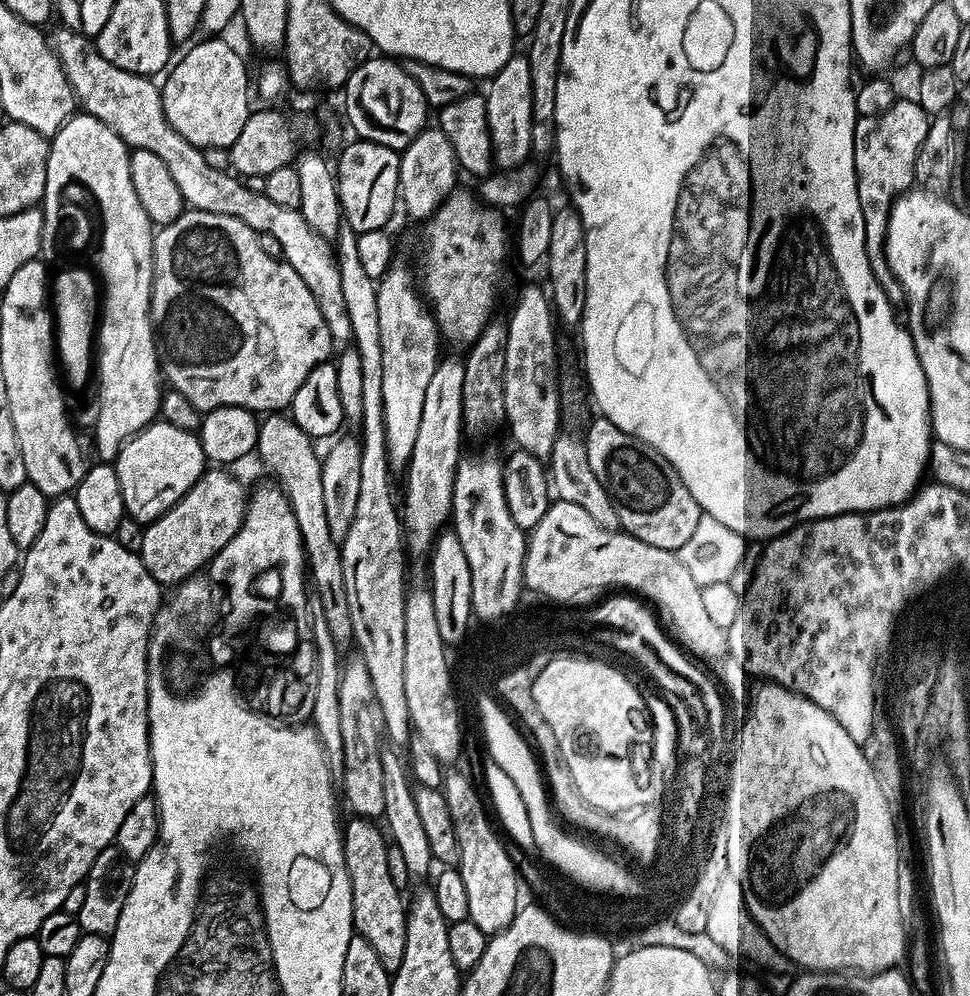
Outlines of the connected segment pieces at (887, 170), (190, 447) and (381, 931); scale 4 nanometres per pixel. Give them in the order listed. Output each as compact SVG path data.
M900 98L882 114L859 117L854 130L854 170L858 202L862 202L862 222L866 226L866 258L870 258L870 270L874 270L874 278L878 278L880 288L894 306L904 304L904 291L886 262L886 230L892 203L913 187L915 159L926 139L929 123L930 117L919 102Z
M164 420L147 424L137 436L131 436L114 461L118 486L122 486L125 513L145 526L170 510L198 482L206 470L204 451L196 432L178 430Z
M352 818L349 824L347 821L342 831L346 870L352 883L352 927L355 935L362 936L370 946L374 946L378 958L382 958L382 966L391 974L402 966L402 958L406 954L408 914L406 900L400 897L403 896L402 889L394 886L394 878L390 878L386 863L389 841L379 823L363 818Z

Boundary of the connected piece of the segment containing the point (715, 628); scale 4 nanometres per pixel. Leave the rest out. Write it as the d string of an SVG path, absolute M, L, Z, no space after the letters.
M558 499L549 503L542 522L530 529L526 539L524 586L529 593L537 592L558 604L575 599L578 606L585 606L605 594L627 590L651 605L665 632L689 656L700 662L720 662L728 655L727 631L709 617L702 603L702 588L682 566L677 553L650 546L650 542L642 542L623 530L606 530L582 506Z

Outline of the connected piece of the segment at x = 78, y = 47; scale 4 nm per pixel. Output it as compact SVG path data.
M63 26L57 27L56 33L51 33L50 43L53 48L56 49L56 57L62 62L62 70L66 74L66 78L70 82L70 86L74 90L79 107L83 109L85 113L94 118L98 118L102 122L106 122L106 126L110 126L110 130L114 130L114 134L118 134L118 138L122 138L122 142L127 144L129 149L137 148L138 150L150 150L150 154L154 154L158 158L162 158L162 162L166 165L166 170L170 170L170 175L174 177L174 183L178 185L178 190L182 190L182 198L185 205L189 209L198 212L209 212L210 214L226 214L230 218L238 218L238 222L246 222L246 226L250 226L257 232L269 232L274 238L278 238L278 246L282 246L282 259L285 260L290 266L294 266L294 270L298 273L298 278L302 278L302 282L306 282L306 287L310 289L310 294L314 294L314 302L318 302L318 310L322 310L322 318L326 318L326 326L330 326L330 338L333 345L336 346L348 346L352 344L352 327L350 326L350 314L346 314L346 301L342 294L342 278L338 274L338 266L336 265L336 253L333 245L329 241L325 240L323 236L320 236L313 228L306 223L306 218L302 218L302 214L295 208L287 208L286 206L278 206L275 202L270 202L270 198L266 198L262 192L255 192L250 190L244 184L243 179L237 178L231 171L228 170L214 170L214 166L206 166L206 158L203 151L196 148L190 142L186 142L186 138L182 138L182 134L178 134L174 130L174 126L170 126L170 122L166 122L166 114L162 110L162 98L160 97L161 85L157 83L155 79L147 76L139 76L133 72L127 72L126 70L118 70L118 66L114 66L114 62L106 62L106 58L102 58L102 54L98 54L95 43L89 37L72 32L68 28Z

